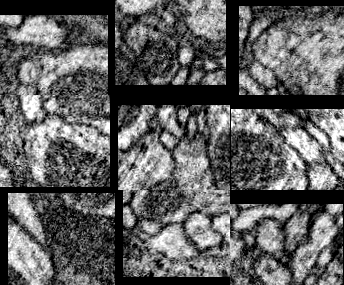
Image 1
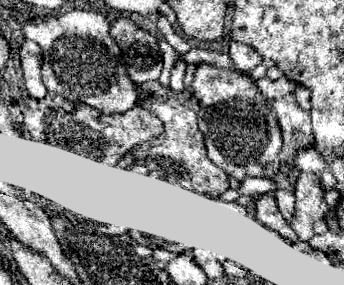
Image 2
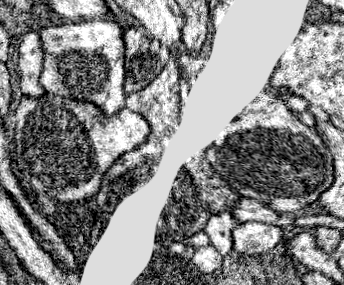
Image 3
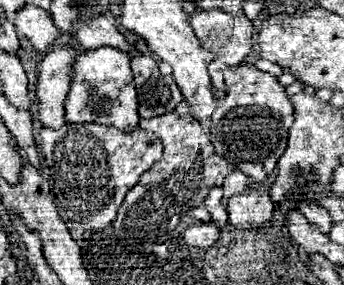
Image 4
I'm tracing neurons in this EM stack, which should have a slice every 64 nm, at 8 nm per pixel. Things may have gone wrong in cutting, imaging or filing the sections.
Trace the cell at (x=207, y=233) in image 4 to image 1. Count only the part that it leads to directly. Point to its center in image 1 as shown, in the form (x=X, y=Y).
(x=169, y=242)

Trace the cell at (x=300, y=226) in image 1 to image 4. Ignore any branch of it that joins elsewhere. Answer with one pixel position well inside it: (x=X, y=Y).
(x=316, y=215)

